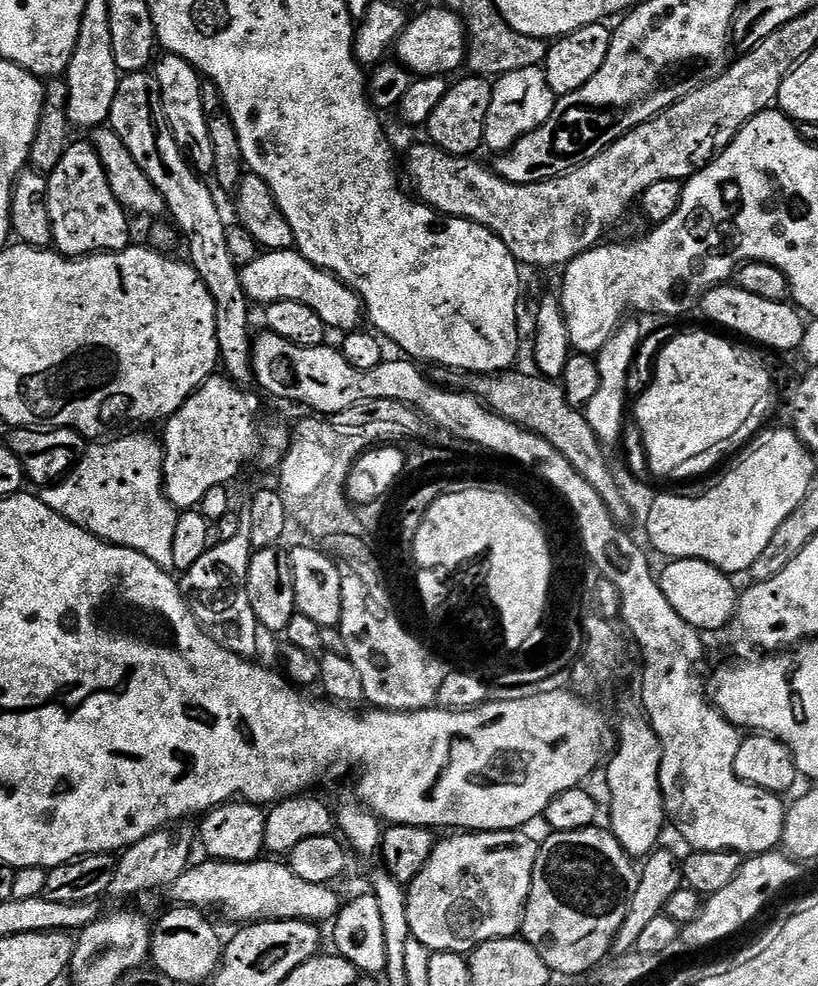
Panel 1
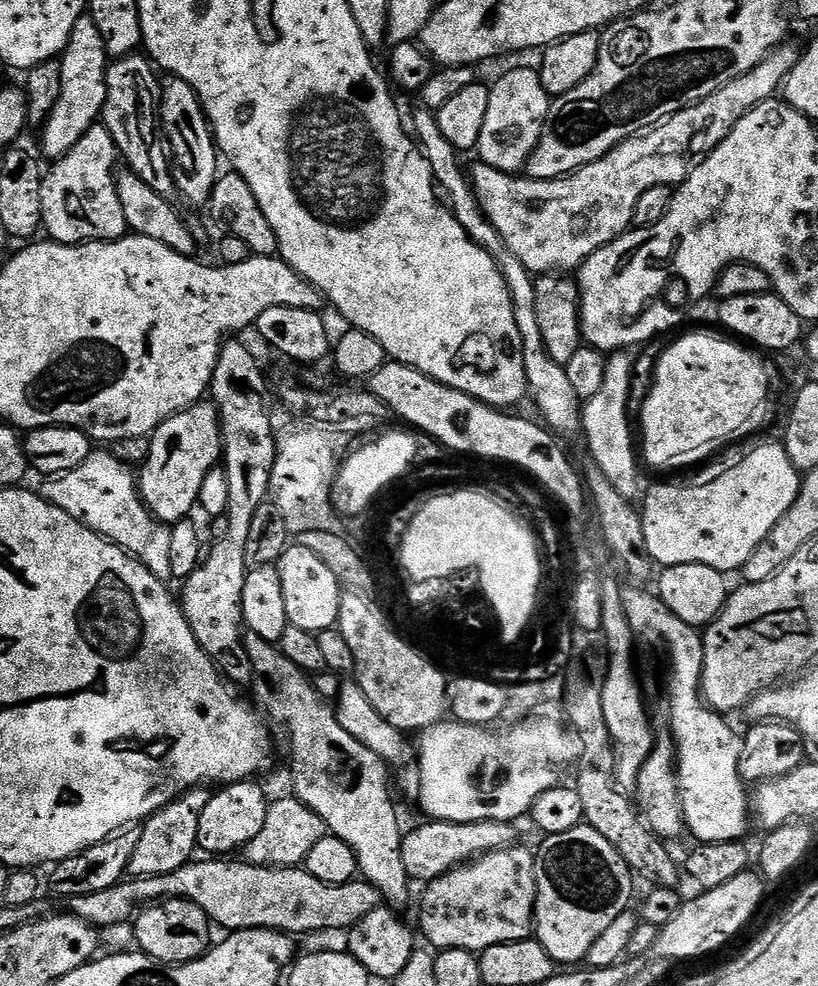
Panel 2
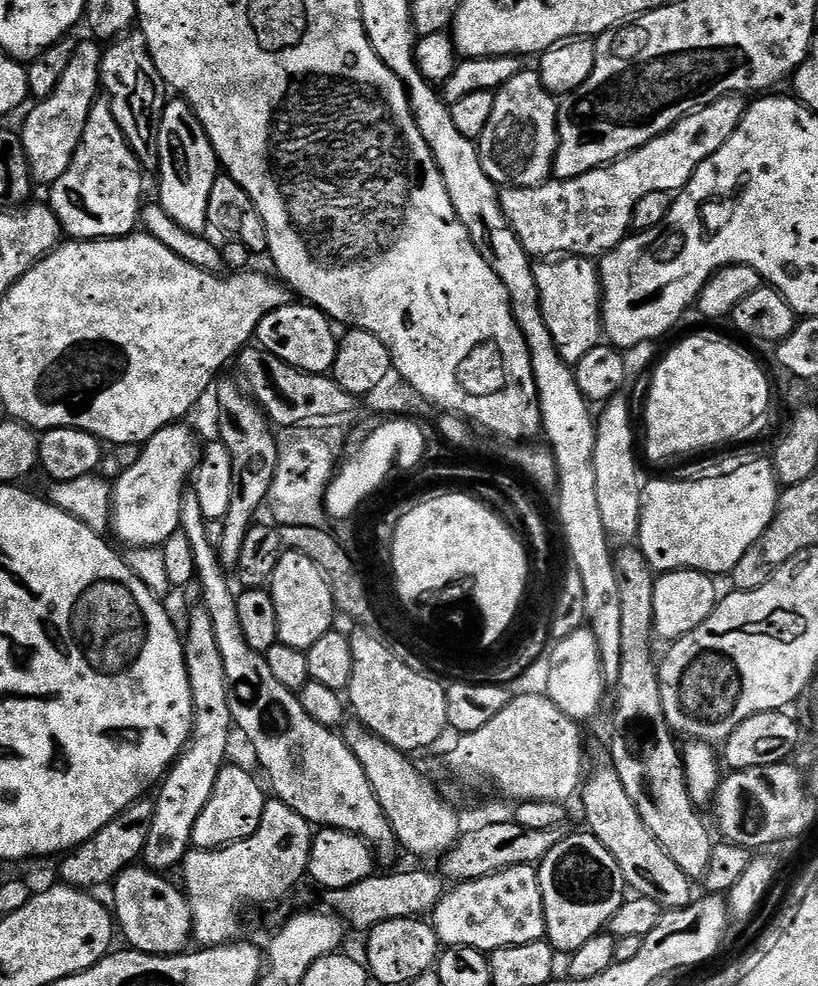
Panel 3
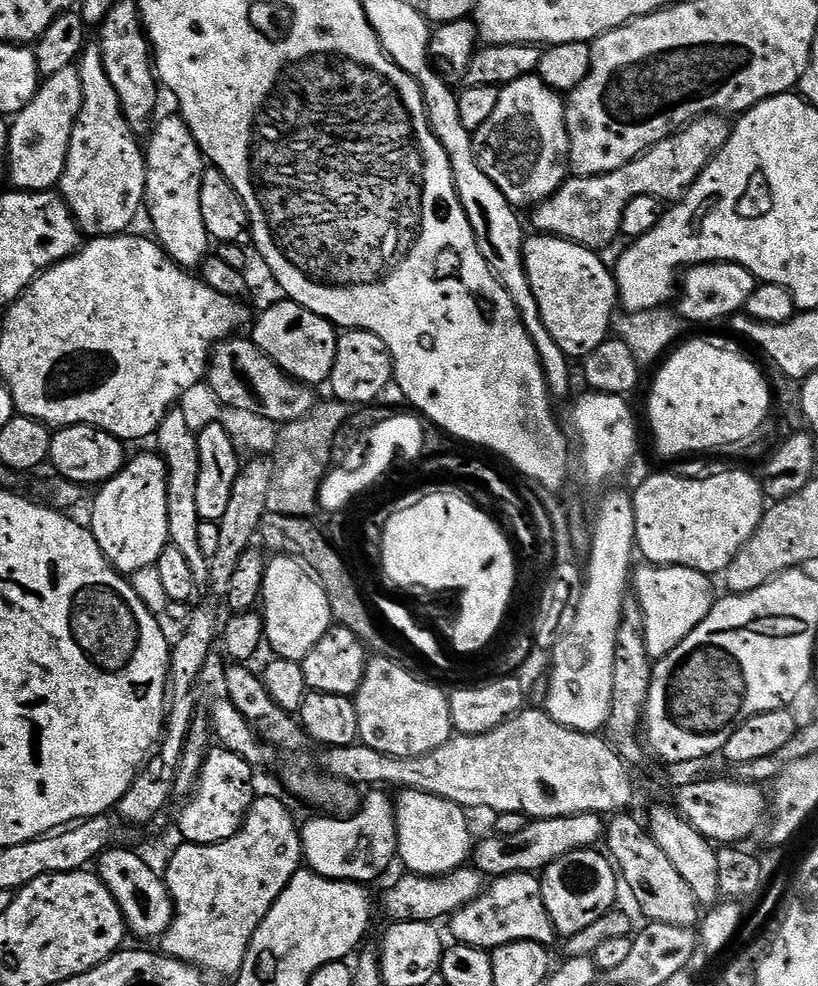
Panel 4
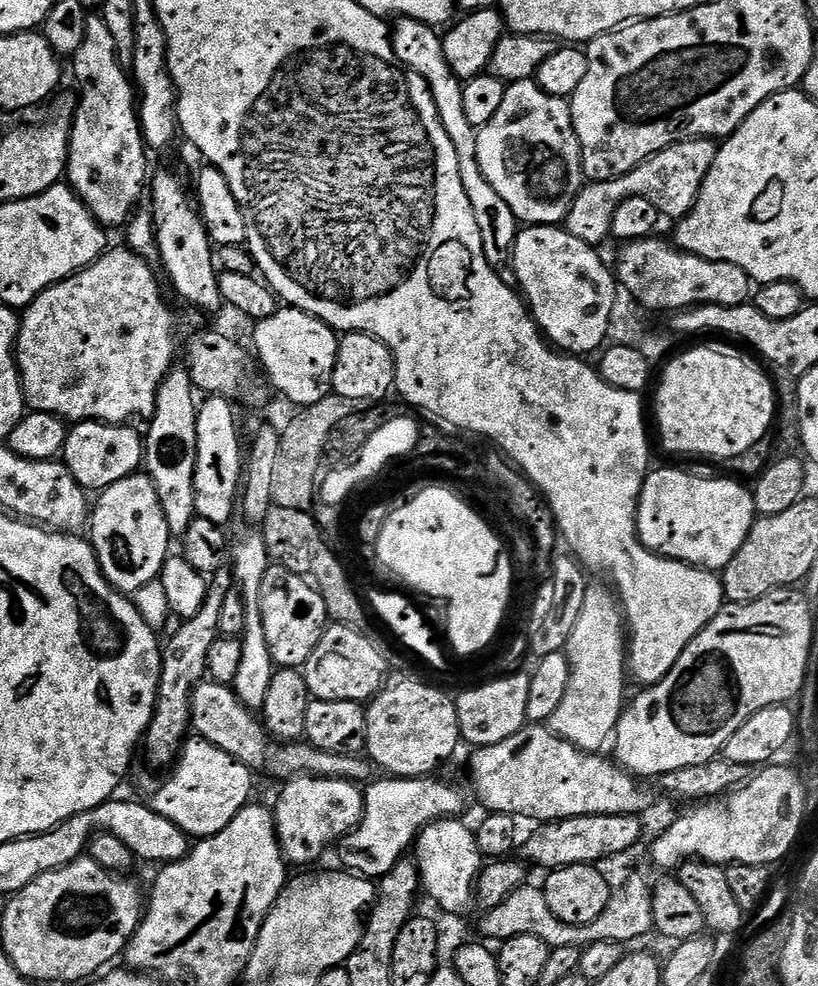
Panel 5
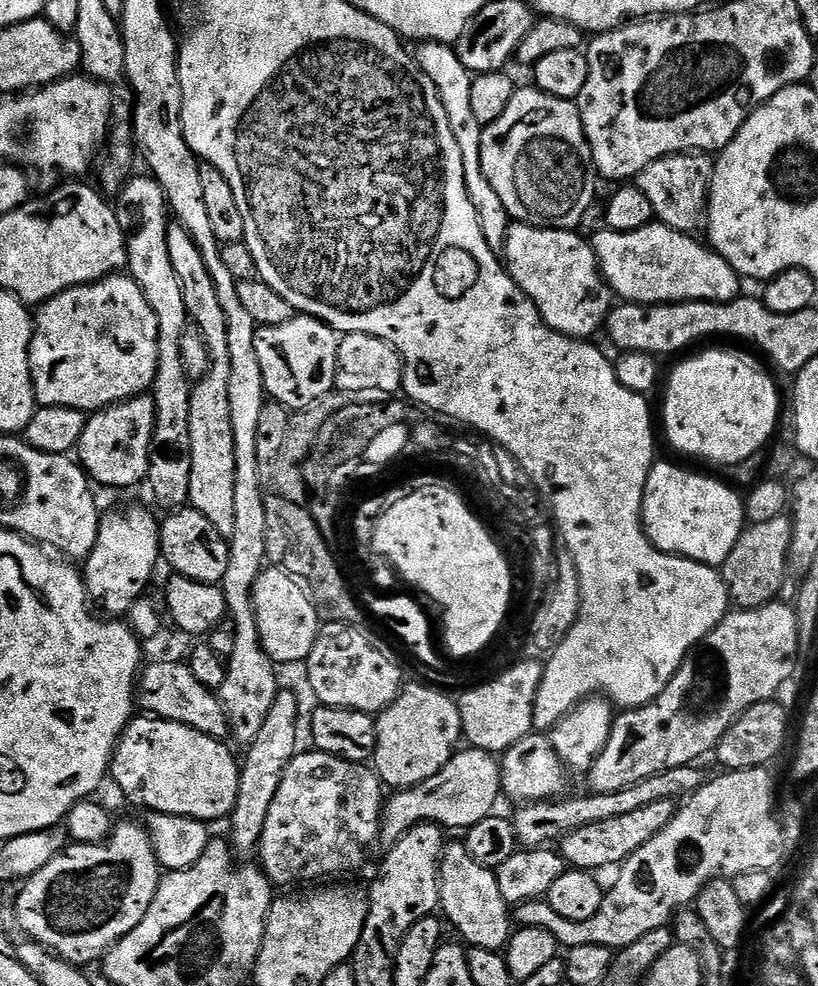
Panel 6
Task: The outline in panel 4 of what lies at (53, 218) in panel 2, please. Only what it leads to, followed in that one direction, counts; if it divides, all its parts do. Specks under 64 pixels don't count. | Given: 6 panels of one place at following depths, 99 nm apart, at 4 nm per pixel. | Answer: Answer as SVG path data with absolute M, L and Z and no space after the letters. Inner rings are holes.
M92 42L85 47L80 54L78 67L82 78L82 110L72 131L70 150L58 185L58 192L68 203L68 209L72 211L72 217L79 224L81 233L92 238L118 236L131 229L128 227L135 222L139 212L141 215L145 207L144 191L148 181L146 152L141 141L140 144L136 141L139 140L137 133L133 132L122 114L118 94L110 83L110 74L106 74L106 66L102 62L99 43Z

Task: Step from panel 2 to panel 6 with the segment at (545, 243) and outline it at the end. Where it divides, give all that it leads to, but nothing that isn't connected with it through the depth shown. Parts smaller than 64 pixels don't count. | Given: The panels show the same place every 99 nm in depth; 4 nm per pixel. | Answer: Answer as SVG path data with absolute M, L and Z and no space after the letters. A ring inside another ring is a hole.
M681 154L679 156L664 156L660 160L650 162L646 170L642 170L634 177L634 183L650 198L650 206L654 206L656 211L655 219L659 223L665 224L667 228L673 228L679 232L695 233L695 228L701 227L706 216L708 207L708 187L712 184L712 170L714 164L707 155L704 154Z

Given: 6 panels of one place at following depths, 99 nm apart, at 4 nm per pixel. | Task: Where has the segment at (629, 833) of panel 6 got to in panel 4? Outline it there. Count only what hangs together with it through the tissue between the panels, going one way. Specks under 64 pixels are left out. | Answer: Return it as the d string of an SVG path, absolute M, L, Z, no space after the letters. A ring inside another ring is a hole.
M595 812L578 813L566 817L546 817L533 819L526 830L518 830L518 834L491 834L484 841L475 845L470 857L471 863L486 878L518 874L519 872L543 873L558 858L570 854L574 850L596 848L605 839L606 820Z

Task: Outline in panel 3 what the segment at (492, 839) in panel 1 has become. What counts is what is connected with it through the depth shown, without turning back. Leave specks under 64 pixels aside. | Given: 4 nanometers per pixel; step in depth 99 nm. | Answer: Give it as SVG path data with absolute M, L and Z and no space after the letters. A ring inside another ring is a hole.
M530 864L510 866L477 880L461 880L449 887L430 913L441 945L466 946L490 954L506 946L545 939L544 907L537 869Z

